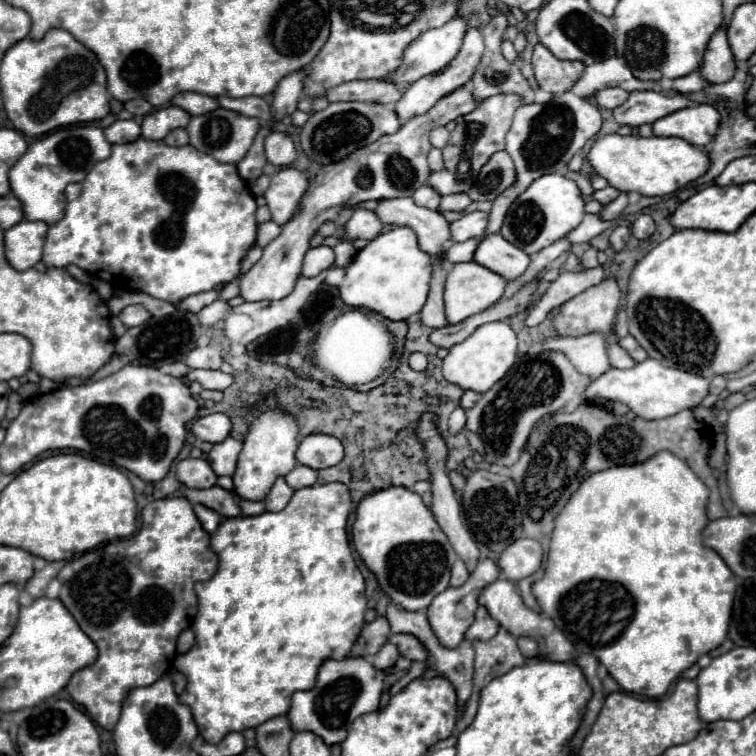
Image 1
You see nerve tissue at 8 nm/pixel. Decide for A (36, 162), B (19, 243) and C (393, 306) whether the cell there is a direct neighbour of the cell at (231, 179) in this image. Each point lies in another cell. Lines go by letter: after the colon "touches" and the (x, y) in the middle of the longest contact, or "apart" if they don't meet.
A: touches (79, 181)
B: touches (44, 242)
C: apart

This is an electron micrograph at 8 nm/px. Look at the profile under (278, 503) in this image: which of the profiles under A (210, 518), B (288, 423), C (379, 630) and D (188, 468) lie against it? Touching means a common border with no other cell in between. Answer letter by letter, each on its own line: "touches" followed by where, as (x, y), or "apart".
A: apart
B: touches (272, 485)
C: apart
D: apart

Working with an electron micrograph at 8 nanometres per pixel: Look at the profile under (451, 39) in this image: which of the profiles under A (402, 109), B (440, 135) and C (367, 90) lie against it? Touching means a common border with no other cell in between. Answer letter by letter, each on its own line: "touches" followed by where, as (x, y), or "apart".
A: touches (444, 67)
B: apart
C: touches (396, 83)

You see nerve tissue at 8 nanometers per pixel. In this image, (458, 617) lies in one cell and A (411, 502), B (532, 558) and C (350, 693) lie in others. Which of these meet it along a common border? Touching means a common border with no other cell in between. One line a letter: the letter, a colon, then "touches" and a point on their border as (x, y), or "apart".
A: touches (436, 595)
B: touches (499, 567)
C: apart

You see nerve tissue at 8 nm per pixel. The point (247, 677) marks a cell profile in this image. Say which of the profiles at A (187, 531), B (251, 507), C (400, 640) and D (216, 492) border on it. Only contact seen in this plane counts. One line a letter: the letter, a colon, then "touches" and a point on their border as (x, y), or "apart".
A: touches (204, 580)
B: touches (252, 515)
C: apart
D: touches (232, 517)

